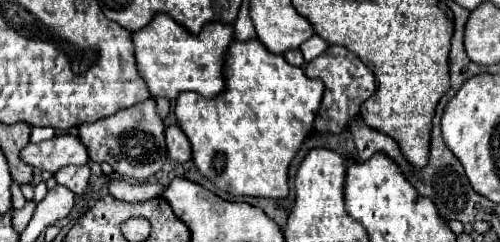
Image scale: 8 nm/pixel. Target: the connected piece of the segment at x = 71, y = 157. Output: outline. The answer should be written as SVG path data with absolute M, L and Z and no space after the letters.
M68 133L54 135L52 139L42 143L28 143L22 149L20 157L24 163L50 173L56 173L60 167L66 167L66 165L80 167L90 161L88 149L82 145L82 141Z

